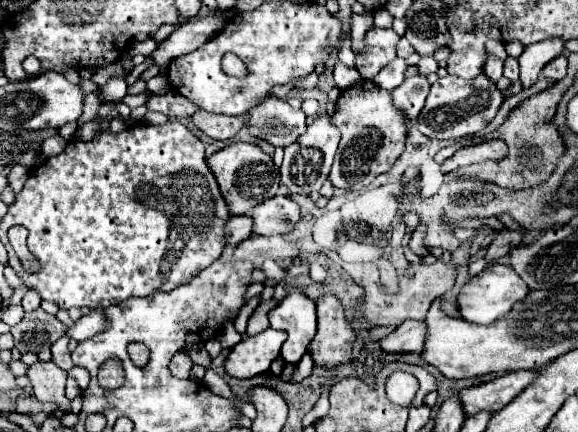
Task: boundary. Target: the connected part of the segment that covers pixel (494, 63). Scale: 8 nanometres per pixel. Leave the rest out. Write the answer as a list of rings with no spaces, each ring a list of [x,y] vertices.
[[[489,55],[487,61],[485,61],[483,71],[485,71],[485,75],[487,75],[489,79],[497,81],[497,79],[503,77],[503,61],[501,61],[499,57],[495,57],[495,55]]]

